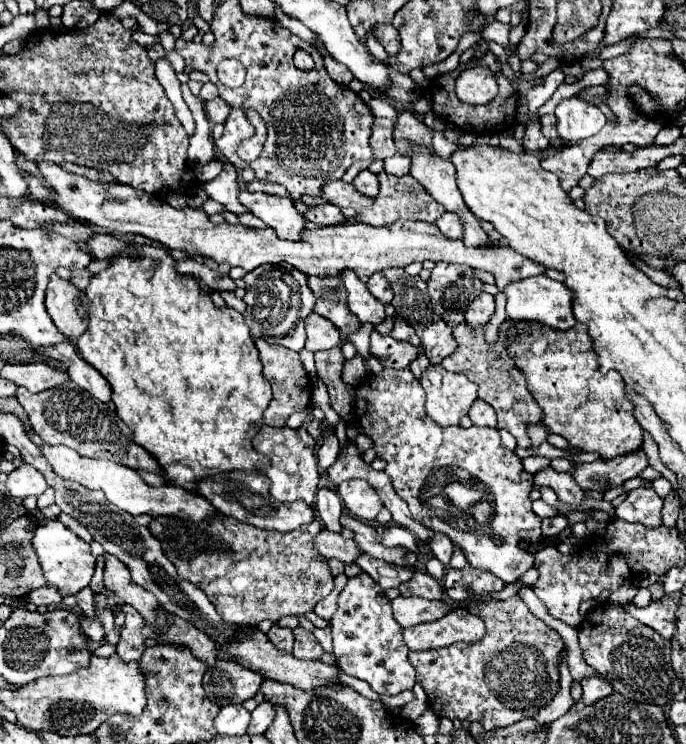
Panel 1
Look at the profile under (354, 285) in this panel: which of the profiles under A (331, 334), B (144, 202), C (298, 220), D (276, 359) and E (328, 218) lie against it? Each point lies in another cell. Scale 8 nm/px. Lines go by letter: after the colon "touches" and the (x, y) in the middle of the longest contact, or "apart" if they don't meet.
A: apart
B: touches (350, 270)
C: apart
D: apart
E: apart

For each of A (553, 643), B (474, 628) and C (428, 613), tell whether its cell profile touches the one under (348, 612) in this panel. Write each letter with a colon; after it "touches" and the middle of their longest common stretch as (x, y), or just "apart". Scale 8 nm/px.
A: touches (412, 667)
B: touches (403, 640)
C: touches (393, 616)

